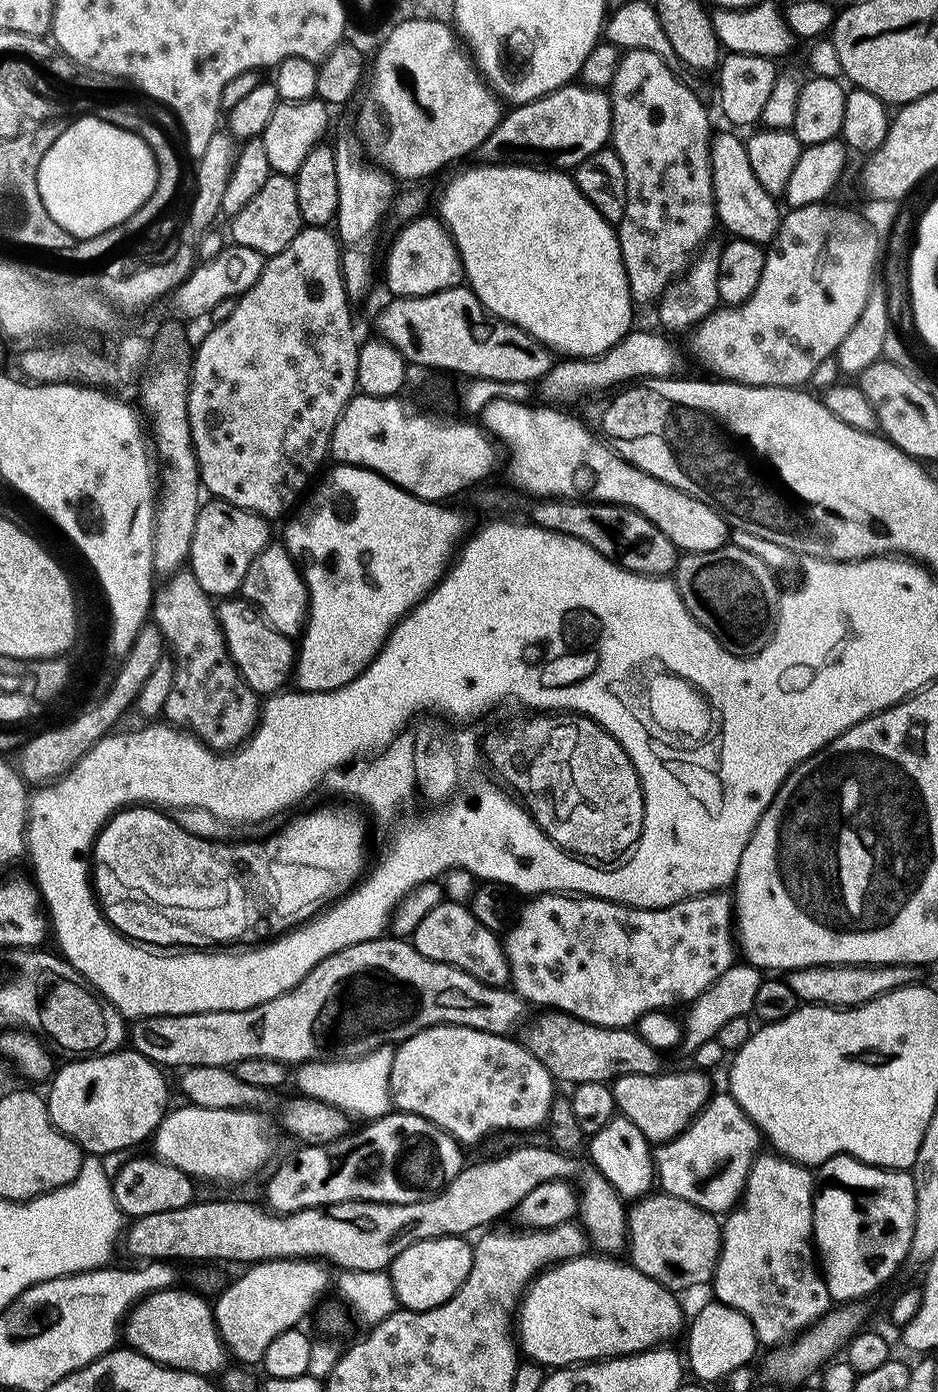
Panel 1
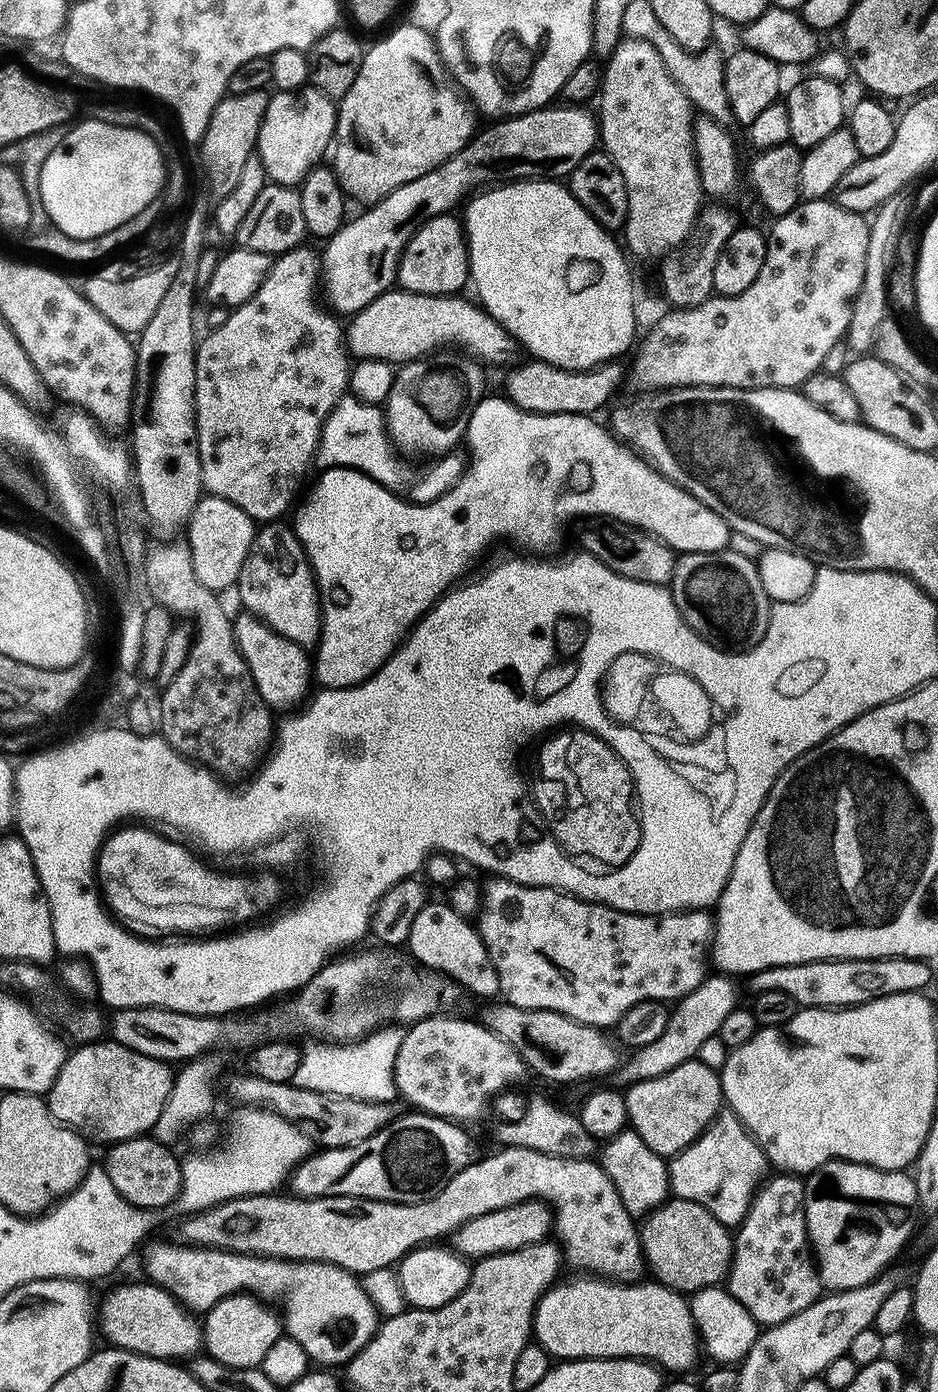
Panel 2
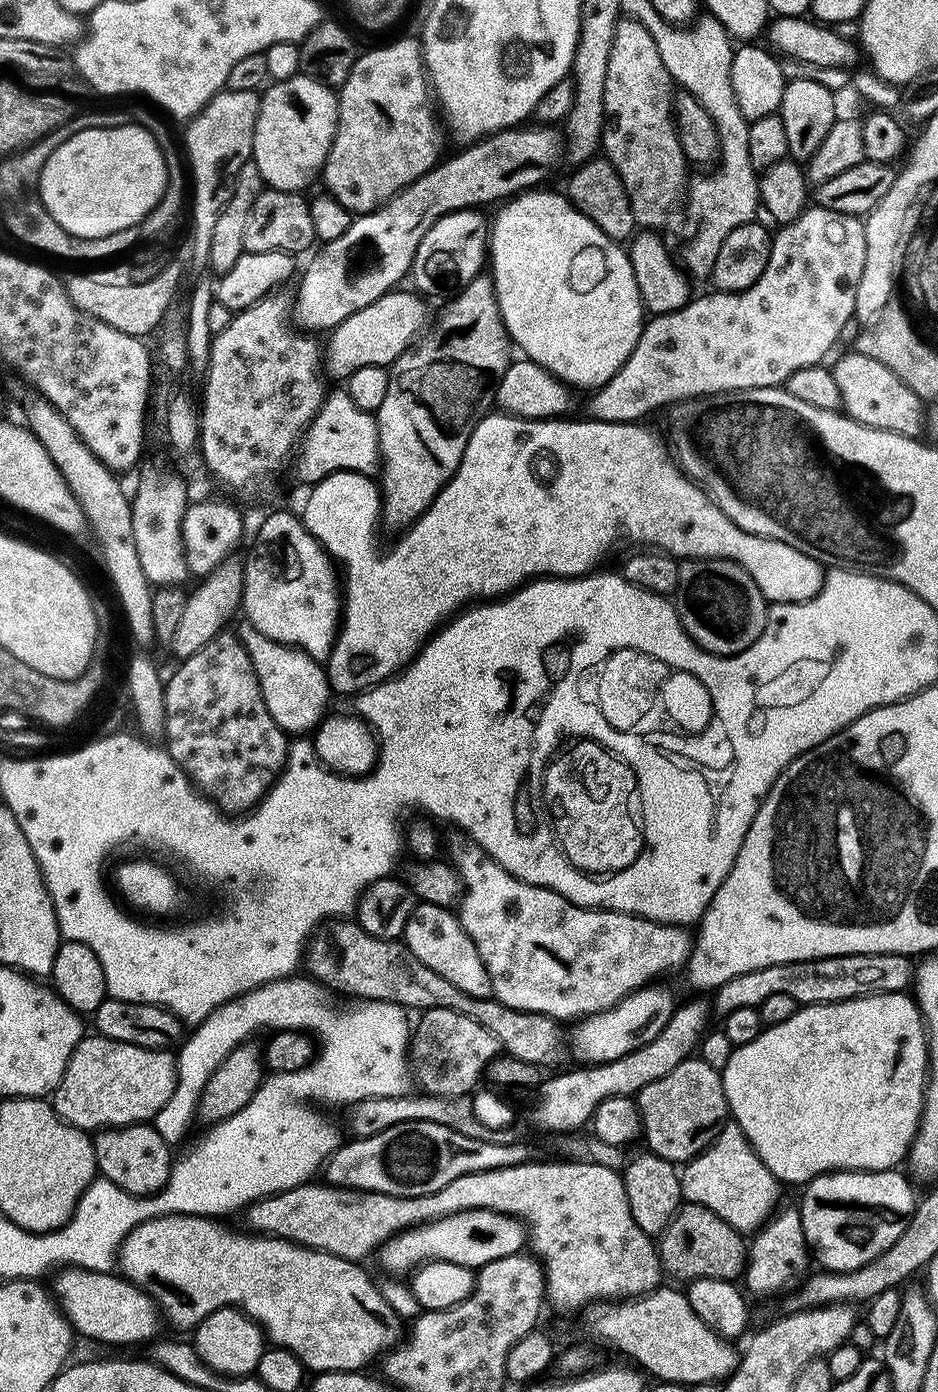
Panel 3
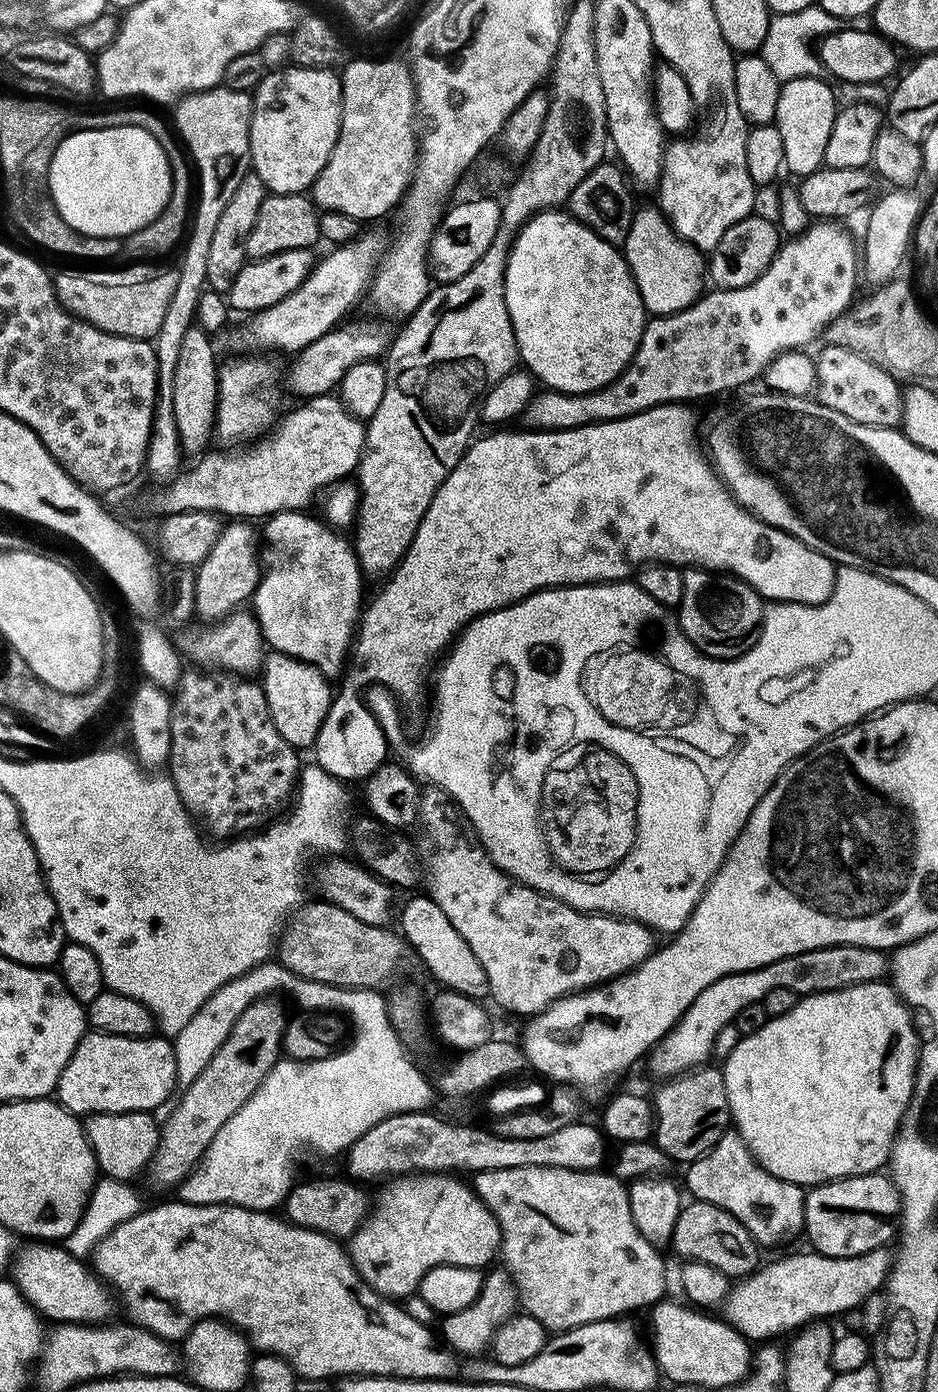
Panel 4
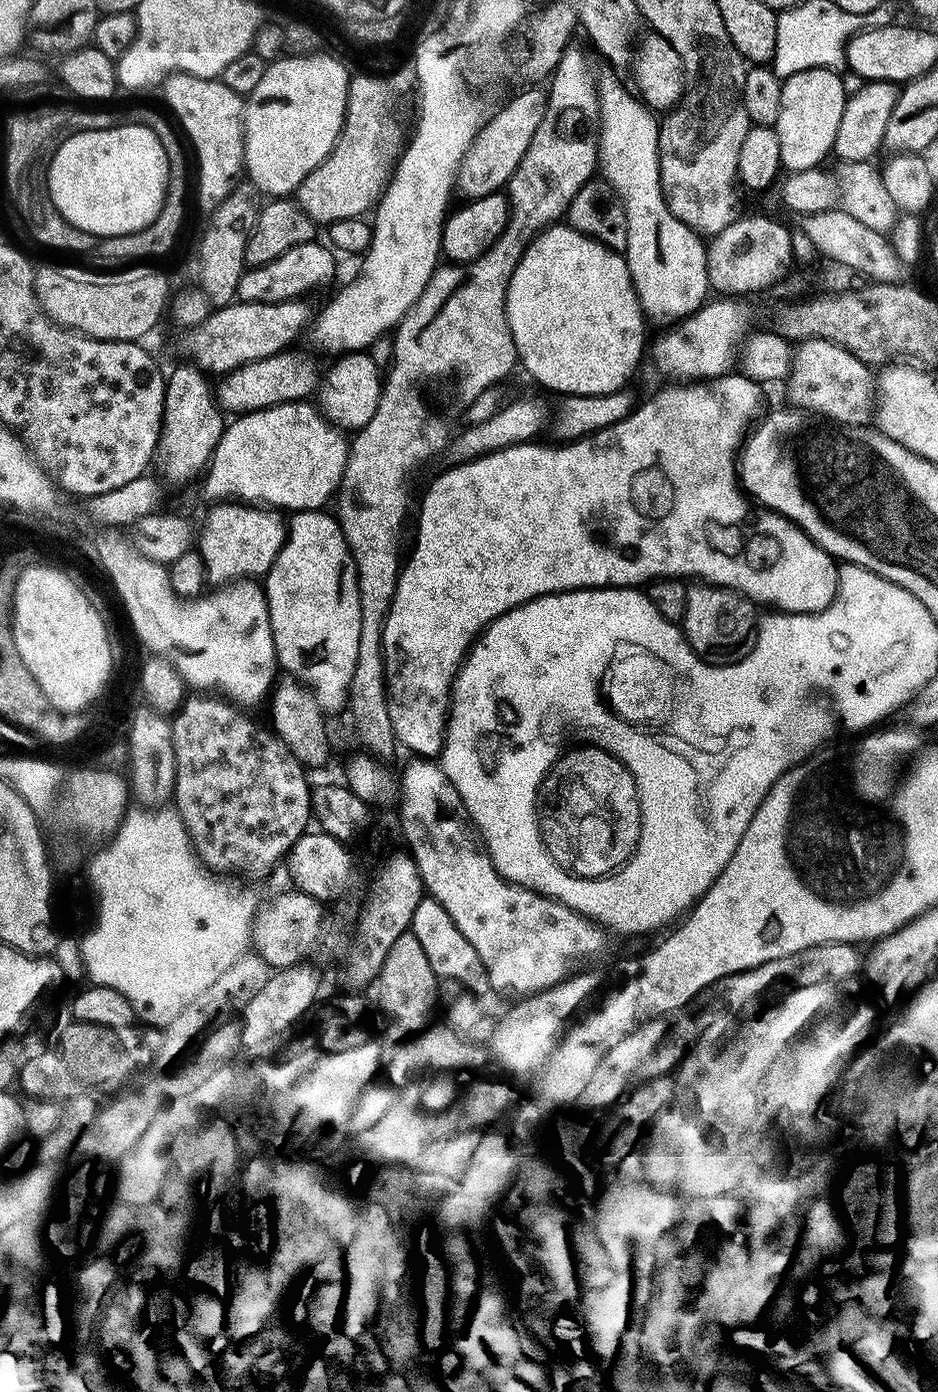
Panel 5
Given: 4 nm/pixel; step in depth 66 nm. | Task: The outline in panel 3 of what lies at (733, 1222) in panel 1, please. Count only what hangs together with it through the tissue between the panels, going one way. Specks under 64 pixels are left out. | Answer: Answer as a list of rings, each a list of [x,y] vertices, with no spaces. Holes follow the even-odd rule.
[[[781,1207],[750,1240],[748,1266],[742,1280],[743,1283],[748,1283],[747,1291],[752,1291],[756,1296],[780,1296],[788,1291],[791,1293],[809,1271],[810,1249],[802,1230],[799,1207],[783,1208]]]

